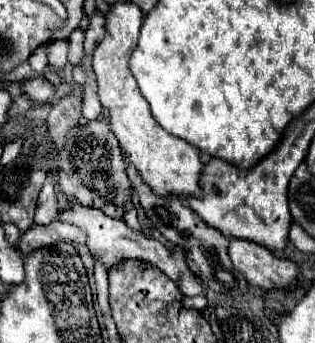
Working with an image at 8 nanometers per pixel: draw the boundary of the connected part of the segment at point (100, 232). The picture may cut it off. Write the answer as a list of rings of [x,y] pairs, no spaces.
[[[82,205],[66,207],[60,213],[60,221],[68,221],[68,223],[80,227],[88,235],[88,249],[94,255],[94,259],[100,261],[106,267],[106,271],[110,271],[110,267],[120,263],[122,259],[142,259],[142,261],[158,267],[160,271],[164,271],[172,281],[180,283],[180,293],[182,295],[186,295],[186,297],[204,295],[204,285],[200,283],[200,279],[196,279],[196,275],[192,275],[192,271],[188,269],[188,265],[184,261],[184,253],[180,249],[170,251],[160,241],[150,239],[142,233],[136,233],[124,221],[108,217],[100,209],[92,209],[92,207],[82,207]]]

